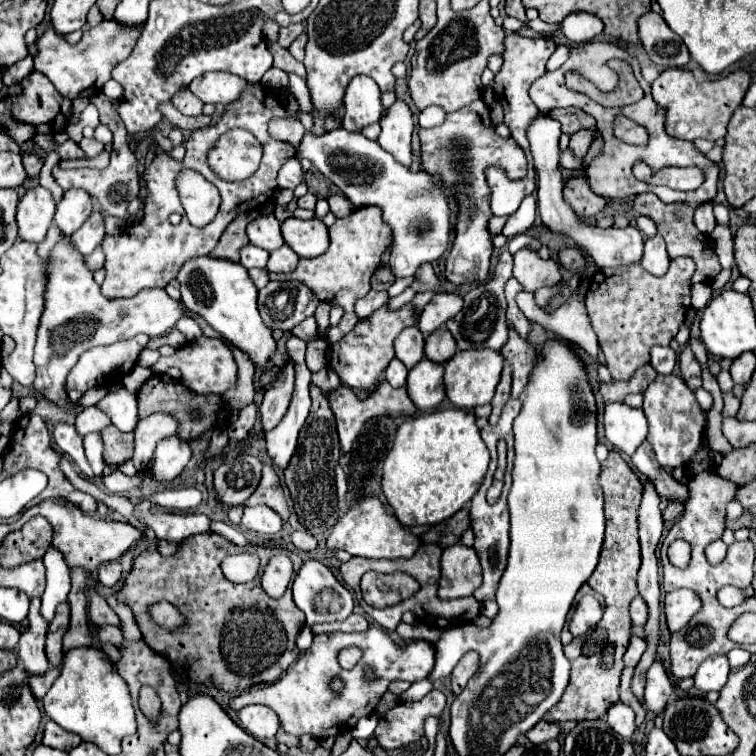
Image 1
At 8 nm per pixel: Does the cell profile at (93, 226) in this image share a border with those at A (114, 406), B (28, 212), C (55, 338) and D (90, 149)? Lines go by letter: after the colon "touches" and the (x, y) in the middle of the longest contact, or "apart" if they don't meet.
A: apart
B: apart
C: touches (75, 247)
D: apart

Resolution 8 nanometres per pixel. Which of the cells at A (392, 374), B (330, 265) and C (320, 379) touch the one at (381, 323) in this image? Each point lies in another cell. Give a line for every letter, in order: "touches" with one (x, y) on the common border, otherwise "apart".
A: touches (386, 366)
B: touches (346, 334)
C: touches (335, 374)

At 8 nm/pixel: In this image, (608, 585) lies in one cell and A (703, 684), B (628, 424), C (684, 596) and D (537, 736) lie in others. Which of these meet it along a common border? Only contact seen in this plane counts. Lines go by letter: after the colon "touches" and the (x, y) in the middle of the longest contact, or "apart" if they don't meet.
A: apart
B: touches (620, 453)
C: apart
D: touches (551, 721)

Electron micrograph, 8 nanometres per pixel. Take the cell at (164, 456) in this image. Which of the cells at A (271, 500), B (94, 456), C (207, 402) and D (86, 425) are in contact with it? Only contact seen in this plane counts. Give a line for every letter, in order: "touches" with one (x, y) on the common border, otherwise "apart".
A: apart
B: apart
C: touches (182, 438)
D: apart

